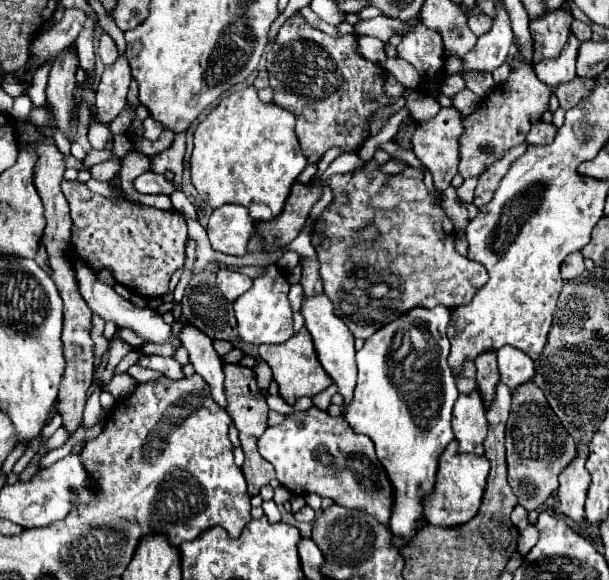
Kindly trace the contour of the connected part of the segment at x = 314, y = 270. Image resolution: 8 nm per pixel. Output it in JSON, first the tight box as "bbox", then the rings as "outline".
{"bbox":[301,257,323,297],"outline":[[[301,257],[301,265],[303,265],[301,285],[303,285],[305,297],[313,297],[313,295],[323,293],[323,287],[321,287],[321,275],[319,275],[319,263],[313,263],[313,261]]]}

